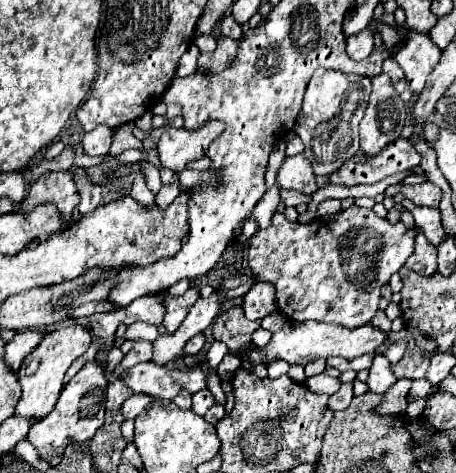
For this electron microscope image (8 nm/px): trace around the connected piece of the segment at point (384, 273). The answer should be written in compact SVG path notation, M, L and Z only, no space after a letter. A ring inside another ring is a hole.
M350 206L342 210L334 220L330 222L310 222L300 224L288 220L282 212L274 212L268 228L258 228L258 232L248 242L248 264L252 270L252 276L256 280L252 284L241 285L224 294L222 303L243 297L256 282L270 282L276 288L276 298L280 304L280 312L294 320L294 322L306 322L306 320L318 320L326 324L342 324L346 328L364 326L372 320L372 316L378 312L378 302L382 298L380 290L384 284L388 284L390 276L396 274L412 256L414 252L414 238L418 228L408 230L402 222L390 224L386 218L378 218L374 210ZM326 228L350 228L350 232L334 236Z

